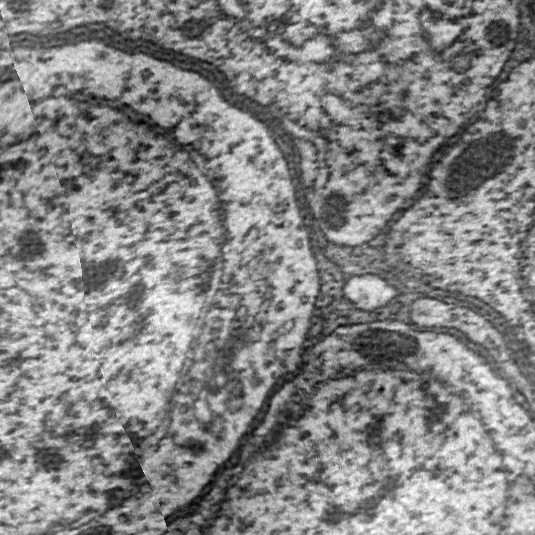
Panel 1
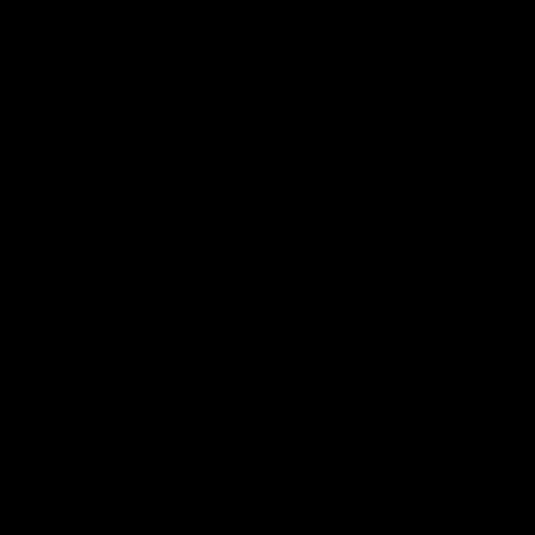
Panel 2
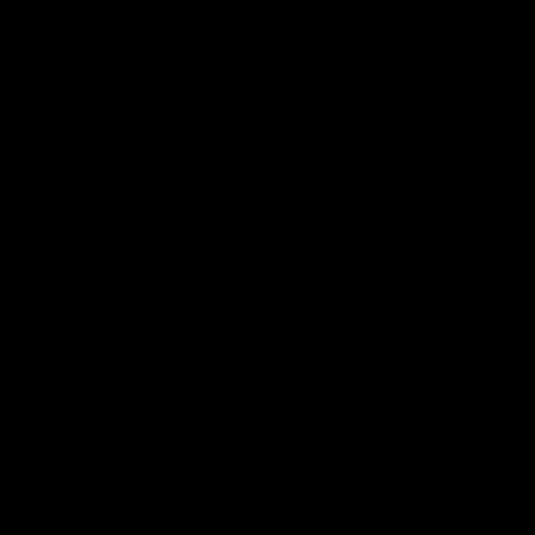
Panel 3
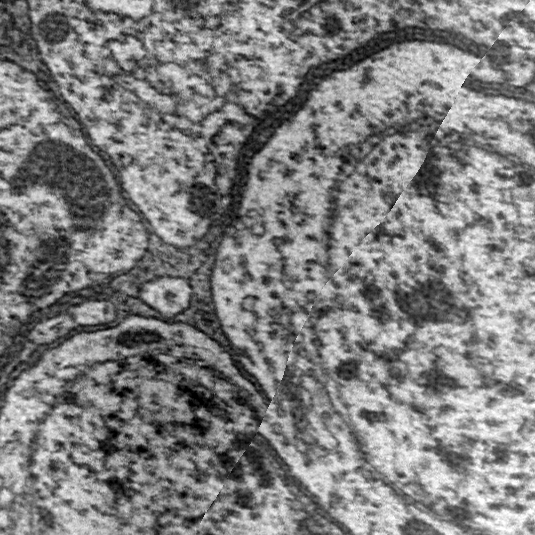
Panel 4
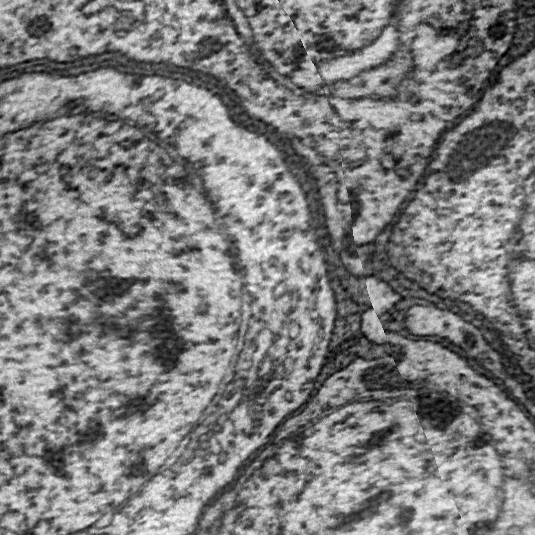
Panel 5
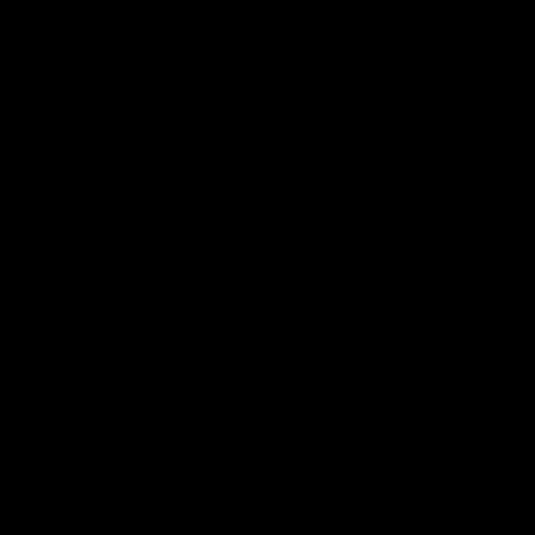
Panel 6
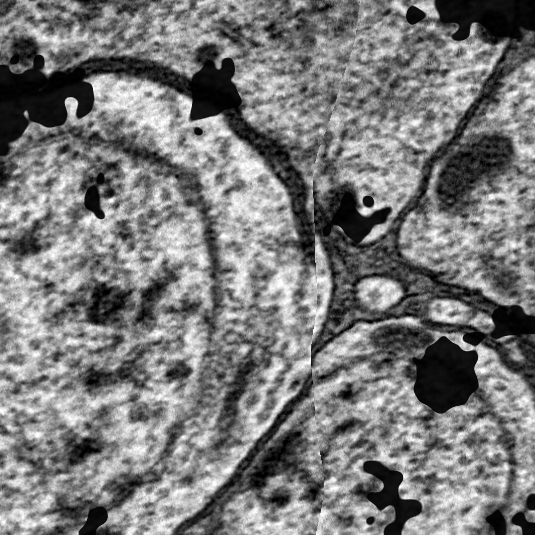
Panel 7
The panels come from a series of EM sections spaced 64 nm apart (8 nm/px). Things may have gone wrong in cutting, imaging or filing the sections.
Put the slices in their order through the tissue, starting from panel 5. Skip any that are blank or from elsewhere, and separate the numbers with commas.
5, 1, 7, 4

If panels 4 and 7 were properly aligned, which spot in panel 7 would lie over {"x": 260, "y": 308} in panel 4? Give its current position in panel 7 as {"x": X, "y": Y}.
{"x": 280, "y": 339}

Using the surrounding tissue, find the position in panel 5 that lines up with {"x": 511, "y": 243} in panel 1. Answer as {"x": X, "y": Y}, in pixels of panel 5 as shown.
{"x": 503, "y": 242}

